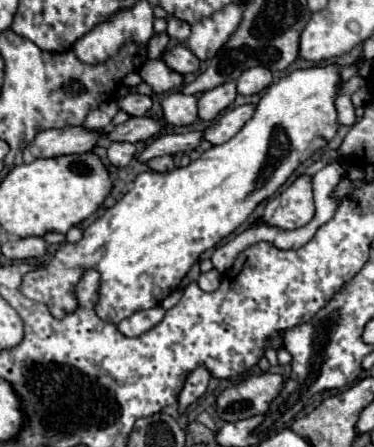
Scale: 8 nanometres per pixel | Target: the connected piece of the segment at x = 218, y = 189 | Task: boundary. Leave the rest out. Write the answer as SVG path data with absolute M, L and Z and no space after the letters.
M337 63L297 69L273 83L259 99L251 121L233 139L207 149L183 169L137 175L133 189L85 227L81 241L65 243L55 257L27 273L21 291L29 299L49 303L51 313L61 319L75 309L69 287L77 283L83 269L93 267L101 273L97 315L103 321L119 325L141 309L161 305L203 251L235 231L303 161L337 135L335 99L341 85Z

